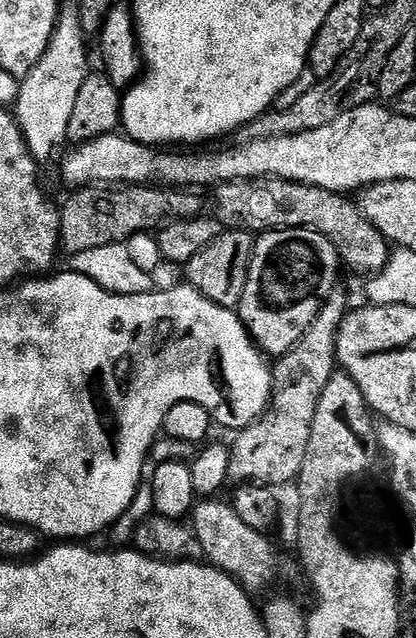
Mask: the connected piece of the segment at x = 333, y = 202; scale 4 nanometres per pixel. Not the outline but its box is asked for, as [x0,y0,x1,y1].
[214,178,390,276]

